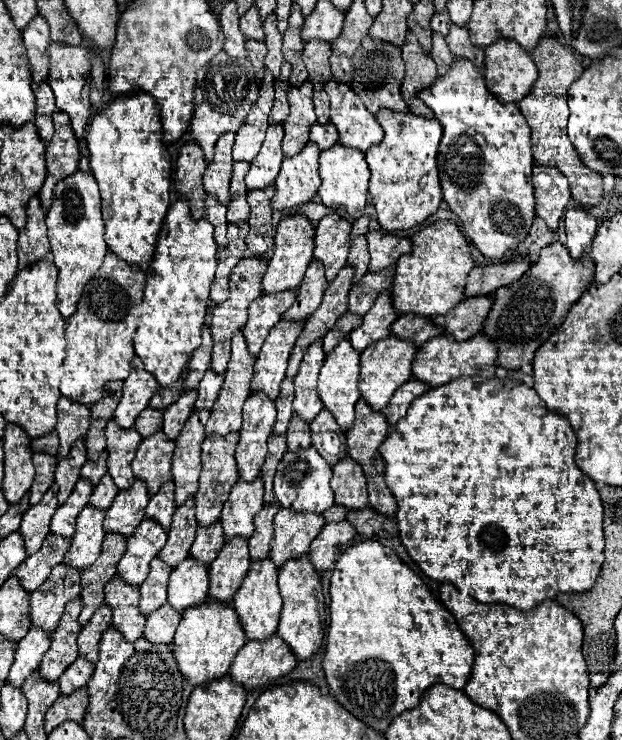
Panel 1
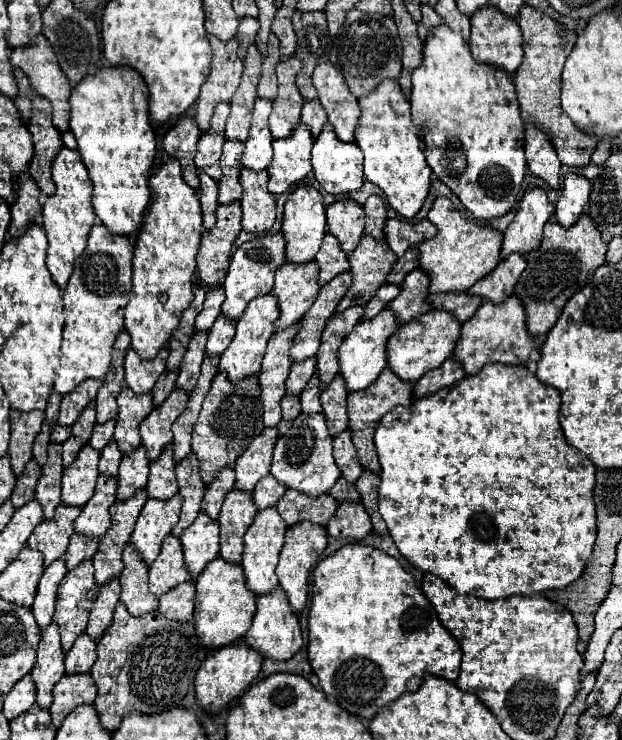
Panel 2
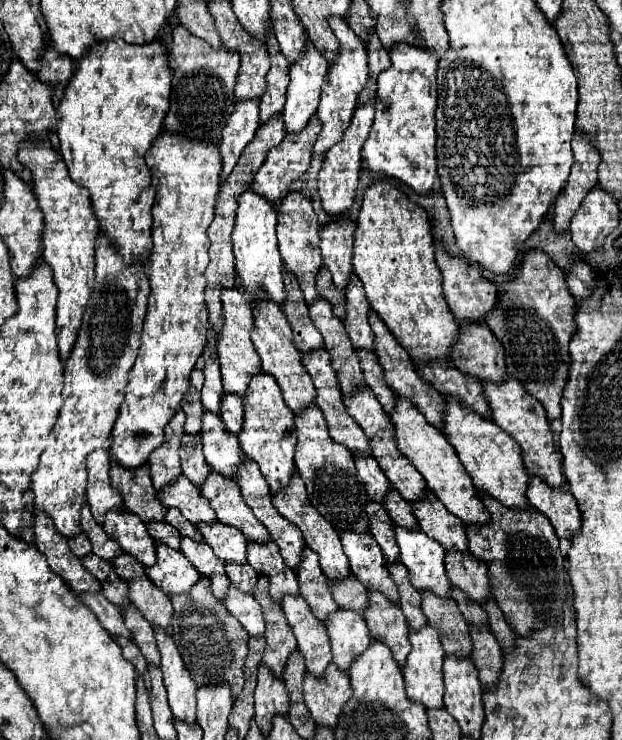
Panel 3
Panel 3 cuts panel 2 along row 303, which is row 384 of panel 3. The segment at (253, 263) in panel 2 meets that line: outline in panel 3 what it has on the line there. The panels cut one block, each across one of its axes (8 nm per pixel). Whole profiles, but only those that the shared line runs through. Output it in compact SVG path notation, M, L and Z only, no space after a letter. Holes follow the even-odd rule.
M224 290L222 292L222 316L224 316L224 330L218 340L218 360L220 360L220 370L222 370L222 384L224 384L224 394L236 394L236 396L246 396L248 384L252 376L260 374L260 356L252 344L250 332L254 328L254 316L250 306L246 306L246 294L240 290Z

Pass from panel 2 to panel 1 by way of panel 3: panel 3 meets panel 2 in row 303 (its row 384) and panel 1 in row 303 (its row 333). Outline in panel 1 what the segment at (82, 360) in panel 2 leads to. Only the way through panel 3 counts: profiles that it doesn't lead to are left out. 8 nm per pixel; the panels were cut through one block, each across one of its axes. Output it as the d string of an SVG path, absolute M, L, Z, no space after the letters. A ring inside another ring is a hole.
M108 252L96 278L92 278L80 298L78 310L66 324L66 358L60 384L62 396L94 404L100 400L102 388L114 380L126 380L134 358L134 334L140 318L140 304L146 286L146 272L140 266L130 266Z

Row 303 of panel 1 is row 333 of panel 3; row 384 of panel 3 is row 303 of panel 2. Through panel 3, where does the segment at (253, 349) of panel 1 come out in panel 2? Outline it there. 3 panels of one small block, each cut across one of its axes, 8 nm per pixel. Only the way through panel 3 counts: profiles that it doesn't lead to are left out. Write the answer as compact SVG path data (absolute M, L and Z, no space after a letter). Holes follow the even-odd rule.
M282 264L276 270L276 284L272 292L278 296L280 318L276 330L284 330L296 324L314 304L320 284L318 284L318 264Z

